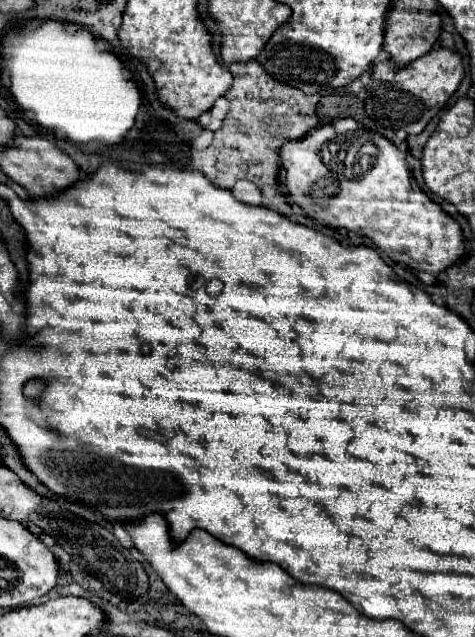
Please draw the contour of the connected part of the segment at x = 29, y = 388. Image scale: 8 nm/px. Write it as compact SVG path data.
M30 379L30 383L26 383L24 387L24 395L28 399L34 399L34 397L40 397L44 389L46 389L46 383L42 383L42 379Z

